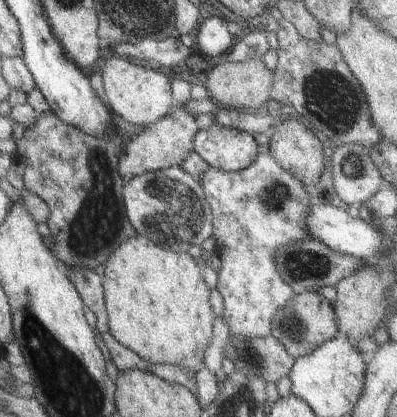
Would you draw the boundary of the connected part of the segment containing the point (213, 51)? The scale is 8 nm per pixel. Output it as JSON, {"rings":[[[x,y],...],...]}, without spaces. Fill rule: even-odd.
{"rings":[[[210,16],[199,23],[198,34],[196,34],[198,48],[209,56],[227,54],[232,47],[232,34],[228,30],[228,20],[222,20],[218,16]]]}

